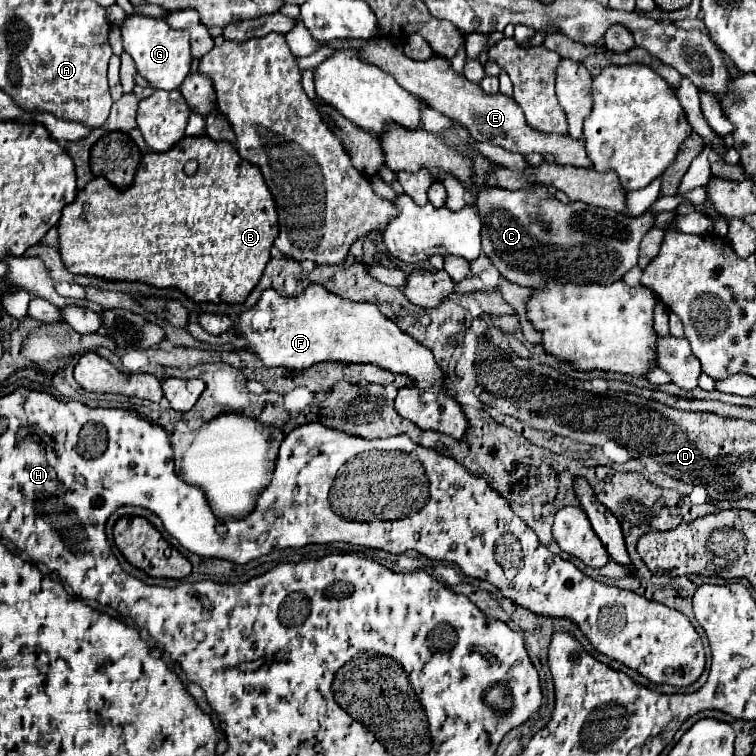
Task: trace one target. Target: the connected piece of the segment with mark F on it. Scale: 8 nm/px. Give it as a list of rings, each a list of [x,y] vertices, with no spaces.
[[[321,284],[307,286],[299,296],[285,298],[277,294],[273,288],[263,290],[261,300],[251,308],[239,314],[239,326],[233,328],[239,336],[239,340],[245,342],[245,348],[253,352],[265,366],[283,366],[289,370],[305,370],[319,362],[363,362],[363,364],[377,364],[389,372],[407,374],[411,376],[417,386],[413,388],[399,388],[399,394],[395,398],[395,410],[415,422],[421,430],[435,430],[449,434],[453,438],[461,438],[467,430],[465,416],[461,412],[461,406],[455,398],[445,396],[441,390],[443,372],[433,360],[433,354],[429,348],[421,346],[417,340],[413,340],[409,334],[401,332],[395,322],[391,322],[387,316],[379,312],[375,304],[355,304],[343,298],[337,298],[335,294],[329,294]]]

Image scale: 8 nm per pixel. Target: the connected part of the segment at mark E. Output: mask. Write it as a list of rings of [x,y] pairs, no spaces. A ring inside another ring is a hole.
[[[381,38],[379,44],[367,42],[363,48],[359,48],[359,52],[361,52],[361,58],[365,58],[365,62],[371,62],[381,70],[389,72],[391,76],[395,76],[395,80],[407,92],[425,100],[429,108],[467,126],[477,142],[489,142],[493,146],[505,148],[507,152],[515,152],[523,156],[533,152],[553,154],[557,164],[571,164],[571,166],[583,166],[583,168],[593,166],[593,162],[589,162],[589,154],[585,150],[583,138],[575,140],[569,134],[537,134],[537,130],[527,126],[523,118],[523,110],[517,102],[513,102],[513,98],[503,94],[493,94],[493,96],[485,94],[479,84],[469,82],[465,76],[457,76],[451,70],[451,62],[441,56],[433,56],[425,62],[411,60],[403,54],[403,46],[399,42],[391,42],[389,38]]]

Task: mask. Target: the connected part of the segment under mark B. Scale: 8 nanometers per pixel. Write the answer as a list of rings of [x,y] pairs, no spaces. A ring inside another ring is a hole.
[[[185,136],[185,138],[181,138],[181,142],[177,142],[177,146],[173,146],[167,152],[147,152],[141,158],[141,166],[135,174],[133,186],[129,186],[127,190],[117,192],[113,186],[109,186],[109,182],[105,182],[105,178],[95,178],[83,190],[79,190],[77,200],[63,208],[63,214],[59,220],[59,250],[65,260],[65,266],[69,266],[69,270],[73,270],[73,274],[91,274],[91,276],[99,276],[99,278],[107,278],[107,280],[139,280],[139,282],[145,282],[145,284],[151,284],[157,288],[175,286],[195,302],[235,304],[235,302],[245,302],[249,292],[257,286],[257,282],[271,258],[269,252],[273,248],[277,234],[279,234],[277,210],[275,210],[273,196],[269,194],[269,188],[265,186],[265,180],[261,178],[261,170],[257,170],[257,166],[253,166],[251,162],[241,160],[231,142],[225,142],[225,140],[217,142],[209,136]],[[187,160],[197,160],[197,164],[199,164],[199,168],[193,176],[187,176],[183,170]]]

